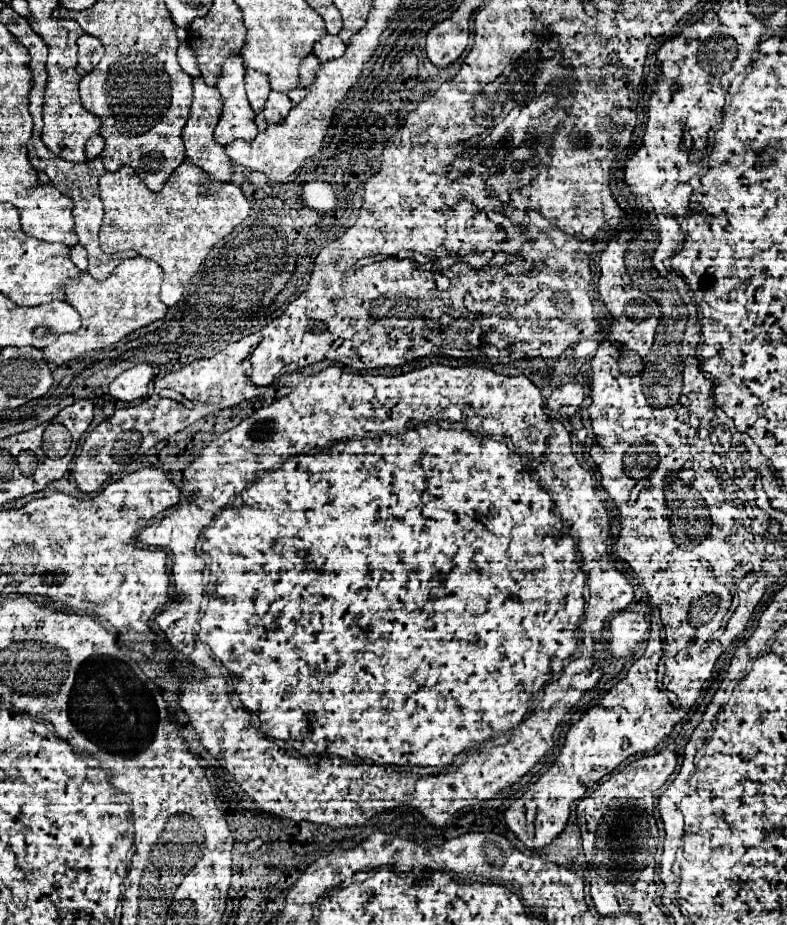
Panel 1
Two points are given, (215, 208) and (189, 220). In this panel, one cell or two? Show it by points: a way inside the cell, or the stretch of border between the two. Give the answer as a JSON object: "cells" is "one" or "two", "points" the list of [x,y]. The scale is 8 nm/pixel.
{"cells":"one","points":[[204,221]]}

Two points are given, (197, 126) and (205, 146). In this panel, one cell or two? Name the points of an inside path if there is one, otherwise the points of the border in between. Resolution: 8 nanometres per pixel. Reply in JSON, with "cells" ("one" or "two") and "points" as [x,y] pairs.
{"cells":"one","points":[[207,134]]}

